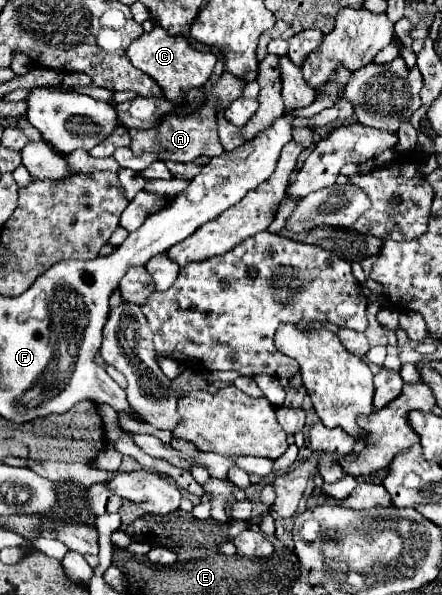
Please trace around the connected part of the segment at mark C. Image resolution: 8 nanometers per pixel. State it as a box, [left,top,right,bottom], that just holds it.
[127,27,217,103]

